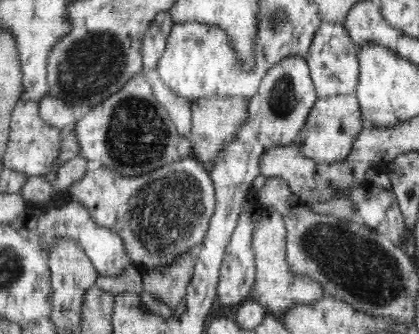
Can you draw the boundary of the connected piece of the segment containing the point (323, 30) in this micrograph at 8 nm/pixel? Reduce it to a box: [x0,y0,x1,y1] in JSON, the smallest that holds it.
[307,21,359,97]

